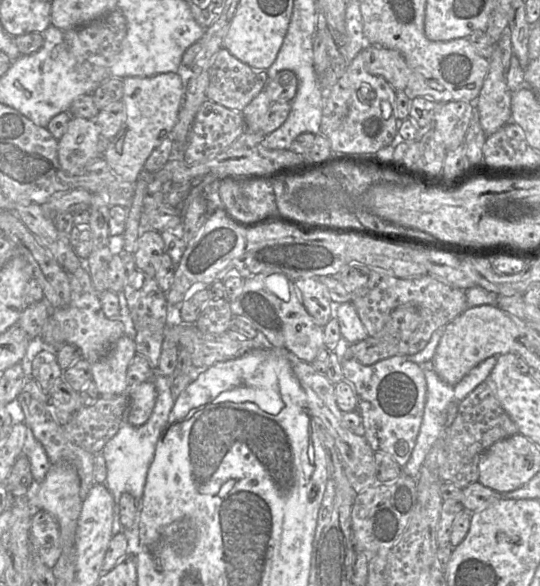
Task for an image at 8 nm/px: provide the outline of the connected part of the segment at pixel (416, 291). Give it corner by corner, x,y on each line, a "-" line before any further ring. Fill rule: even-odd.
381,268
370,269
367,283
351,292
351,302
369,336
374,336
382,330
389,321
391,312
397,307
401,305
416,306
421,314
421,322
408,341
408,355
421,351
435,330
444,328
467,308
465,290
452,287
431,275
399,278

